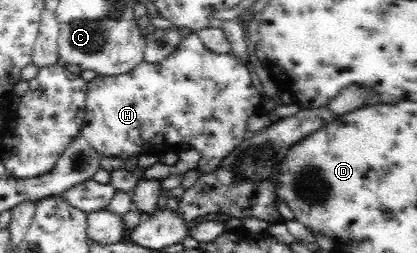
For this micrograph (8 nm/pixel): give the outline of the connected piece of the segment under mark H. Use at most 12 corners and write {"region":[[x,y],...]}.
{"region":[[196,33],[158,64],[88,83],[105,156],[179,142],[210,174],[262,107],[250,72]]}

